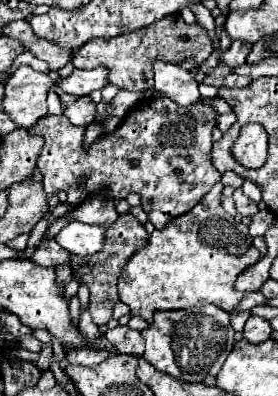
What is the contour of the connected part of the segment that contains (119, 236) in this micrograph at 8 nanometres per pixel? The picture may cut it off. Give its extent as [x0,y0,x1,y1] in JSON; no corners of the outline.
[72,213,148,325]

